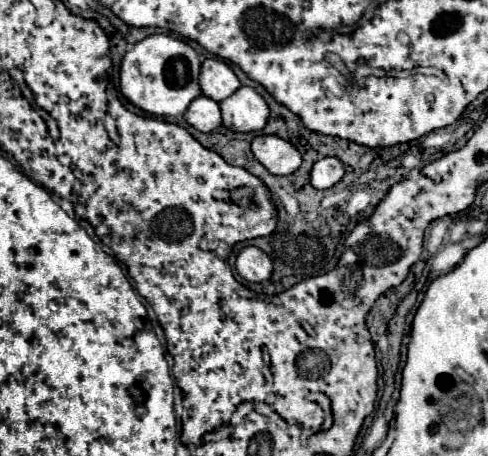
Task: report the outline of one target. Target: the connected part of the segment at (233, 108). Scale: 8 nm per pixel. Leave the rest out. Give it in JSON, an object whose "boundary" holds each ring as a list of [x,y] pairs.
{"boundary":[[[241,86],[235,94],[219,102],[219,108],[223,126],[233,132],[259,132],[269,118],[265,100],[249,86]]]}

